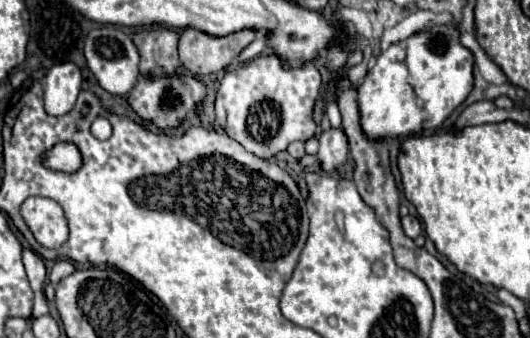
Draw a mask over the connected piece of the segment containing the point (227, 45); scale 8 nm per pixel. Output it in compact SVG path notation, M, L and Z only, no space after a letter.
M185 28L179 36L179 58L195 76L207 76L229 68L239 52L257 38L257 30L245 28L231 36L207 36L195 28Z

